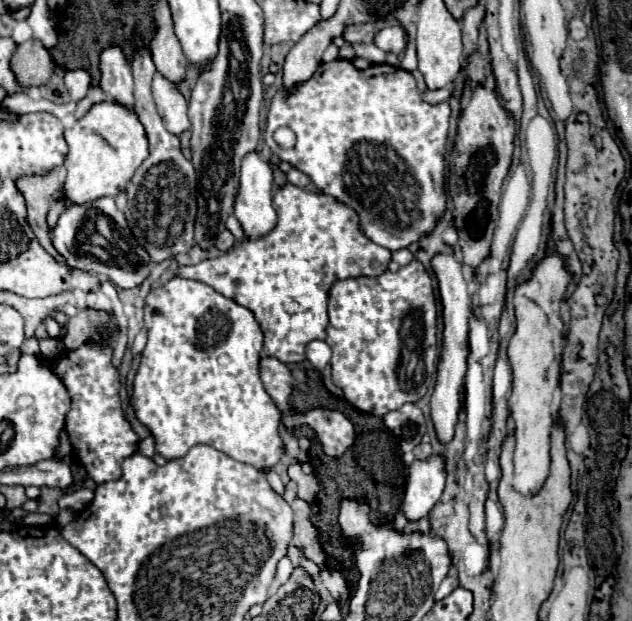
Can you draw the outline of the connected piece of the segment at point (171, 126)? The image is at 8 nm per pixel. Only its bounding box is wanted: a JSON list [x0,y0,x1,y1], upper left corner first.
[152,73,190,135]

